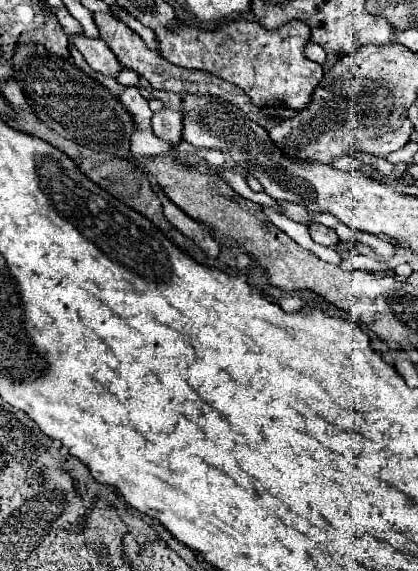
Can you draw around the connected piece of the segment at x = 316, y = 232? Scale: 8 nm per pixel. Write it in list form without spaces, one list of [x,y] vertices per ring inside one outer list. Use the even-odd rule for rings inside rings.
[[[309,224],[309,234],[317,244],[323,244],[323,246],[335,246],[339,242],[337,232],[323,224]]]

